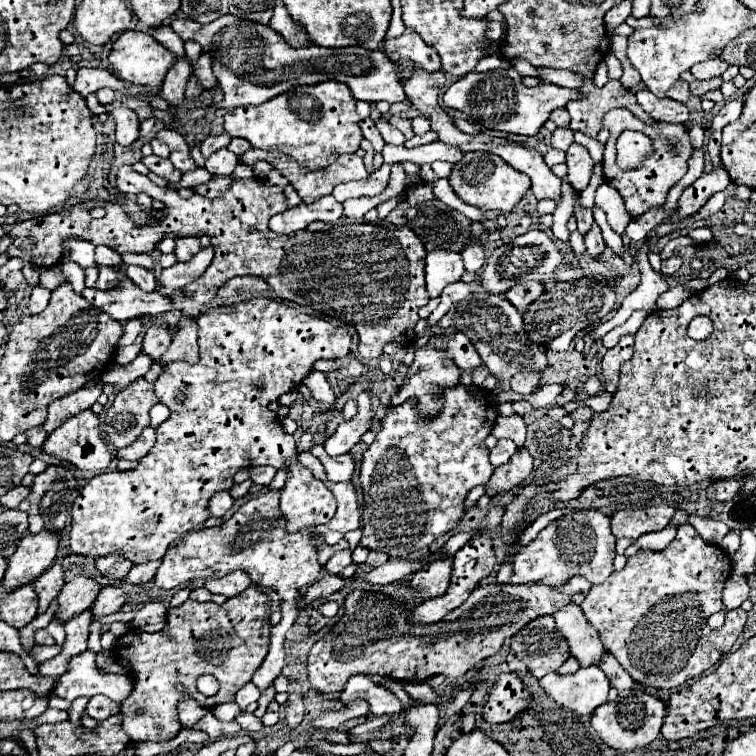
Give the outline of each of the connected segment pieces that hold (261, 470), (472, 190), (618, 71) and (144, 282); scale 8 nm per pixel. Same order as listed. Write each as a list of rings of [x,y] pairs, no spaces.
[[[254,466],[254,468],[250,470],[252,482],[262,484],[262,486],[268,486],[268,484],[272,482],[274,474],[276,474],[276,468],[272,468],[272,466]]]
[[[466,152],[462,160],[454,164],[450,184],[466,204],[478,206],[482,210],[502,210],[502,212],[510,212],[530,190],[530,178],[526,178],[526,174],[514,170],[512,166],[506,166],[506,162],[496,154],[486,152]]]
[[[614,54],[606,56],[606,64],[608,64],[608,78],[620,78],[622,76],[622,66],[618,62],[618,58]]]
[[[126,266],[124,272],[142,290],[146,290],[146,292],[152,292],[154,290],[154,274],[148,268],[142,268],[142,266]]]

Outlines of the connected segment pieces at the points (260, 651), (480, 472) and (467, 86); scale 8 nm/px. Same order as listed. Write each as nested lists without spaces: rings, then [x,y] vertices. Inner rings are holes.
[[[248,586],[242,594],[228,598],[222,606],[214,602],[194,602],[186,600],[182,606],[168,606],[166,610],[166,624],[160,632],[136,632],[132,634],[130,642],[124,644],[120,638],[116,642],[116,648],[112,648],[112,654],[118,664],[122,664],[128,670],[128,676],[132,678],[132,694],[126,698],[126,702],[120,704],[120,712],[124,716],[122,730],[130,736],[134,742],[162,742],[172,740],[180,732],[178,722],[178,702],[182,696],[194,698],[200,706],[212,708],[222,702],[232,702],[234,694],[250,682],[254,670],[262,664],[266,652],[268,652],[268,636],[270,636],[270,596],[258,586]],[[166,634],[172,634],[172,640],[166,640]],[[202,674],[212,674],[220,682],[220,690],[216,696],[204,696],[196,690],[196,680]],[[176,684],[184,686],[184,692],[176,690]]]
[[[456,384],[444,388],[442,410],[422,420],[416,398],[406,400],[400,406],[388,406],[384,418],[380,420],[380,430],[376,432],[374,442],[368,446],[360,466],[360,486],[364,492],[364,510],[362,510],[362,540],[360,546],[388,554],[390,558],[406,558],[416,550],[424,550],[438,536],[456,528],[458,520],[464,514],[462,502],[478,484],[486,484],[494,472],[494,466],[488,460],[490,450],[484,446],[484,440],[492,432],[492,426],[498,418],[498,404],[490,390],[482,386],[466,388]]]
[[[508,68],[508,70],[490,70],[490,72],[470,72],[462,76],[446,90],[444,106],[456,108],[472,116],[484,128],[532,136],[548,120],[554,108],[562,108],[568,104],[568,100],[578,100],[578,98],[580,98],[578,90],[568,90],[546,82],[528,88],[520,82],[520,74],[514,68]]]

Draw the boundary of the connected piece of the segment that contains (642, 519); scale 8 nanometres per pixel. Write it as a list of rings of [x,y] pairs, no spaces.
[[[668,504],[642,508],[642,510],[616,510],[610,516],[610,528],[616,538],[636,540],[646,532],[666,528],[672,514],[674,514],[674,506]]]

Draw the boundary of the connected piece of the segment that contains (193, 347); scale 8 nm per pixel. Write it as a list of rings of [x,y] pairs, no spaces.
[[[176,326],[176,334],[160,358],[160,366],[172,364],[172,362],[198,362],[198,344],[196,334],[182,334],[182,326]]]

